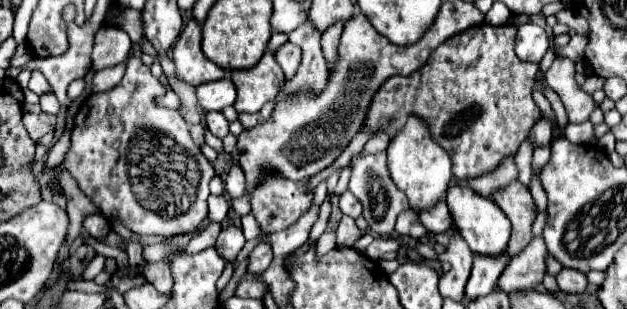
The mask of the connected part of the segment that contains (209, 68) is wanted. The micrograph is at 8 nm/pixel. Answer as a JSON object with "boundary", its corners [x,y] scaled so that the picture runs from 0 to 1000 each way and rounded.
{"boundary":[[[301,65],[289,97],[279,149],[276,149],[276,201],[279,201],[279,252],[308,278],[352,259],[362,233],[327,188],[321,168],[321,91],[311,65]]]}

